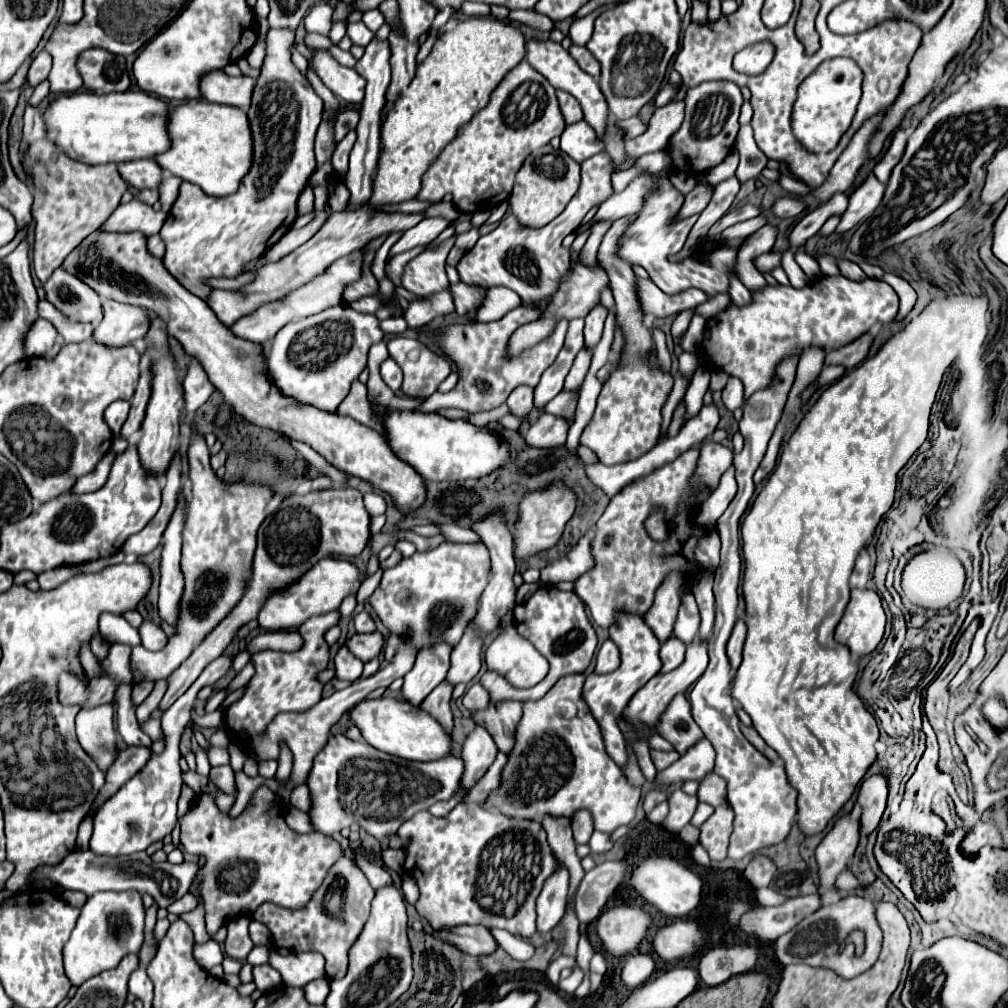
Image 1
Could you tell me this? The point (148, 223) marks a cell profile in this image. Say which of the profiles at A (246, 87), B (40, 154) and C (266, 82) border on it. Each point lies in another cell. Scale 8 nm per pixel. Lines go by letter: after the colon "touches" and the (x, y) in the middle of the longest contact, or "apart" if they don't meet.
A: apart
B: touches (107, 217)
C: touches (163, 223)

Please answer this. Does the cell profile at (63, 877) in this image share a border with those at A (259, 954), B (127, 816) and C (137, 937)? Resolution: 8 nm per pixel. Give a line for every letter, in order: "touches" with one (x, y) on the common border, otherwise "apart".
A: apart
B: touches (115, 856)
C: touches (116, 891)

